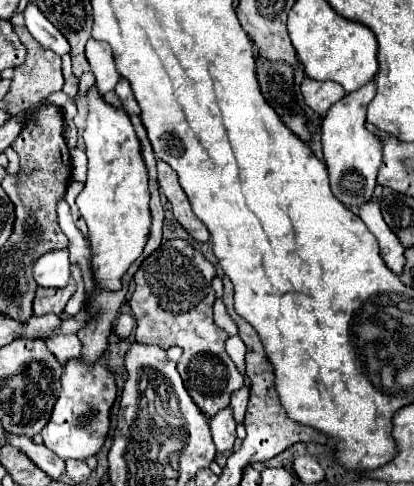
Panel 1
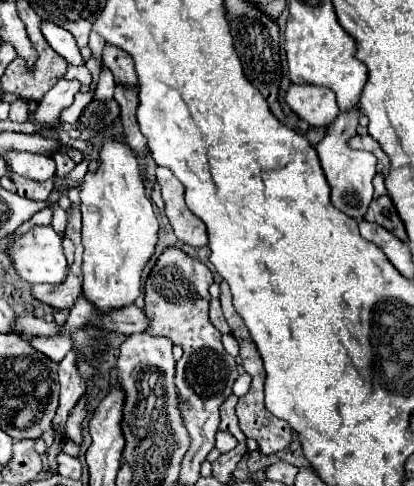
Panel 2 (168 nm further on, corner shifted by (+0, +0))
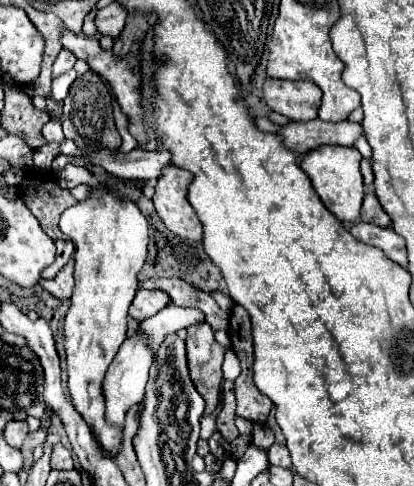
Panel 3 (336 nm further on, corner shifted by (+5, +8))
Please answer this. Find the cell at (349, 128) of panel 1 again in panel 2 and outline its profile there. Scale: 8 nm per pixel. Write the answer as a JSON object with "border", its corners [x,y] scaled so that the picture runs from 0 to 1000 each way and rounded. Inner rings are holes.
{"border":[[[865,226],[821,235],[792,259],[792,272],[778,284],[778,292],[763,300],[763,313],[773,321],[773,342],[783,350],[792,383],[797,383],[802,420],[816,432],[826,432],[831,440],[841,440],[845,449],[874,453],[899,416],[899,399],[903,399],[899,362],[908,358],[908,321],[894,313],[879,313],[879,309],[850,309],[841,300],[841,284],[860,276],[860,259],[865,259]]]}

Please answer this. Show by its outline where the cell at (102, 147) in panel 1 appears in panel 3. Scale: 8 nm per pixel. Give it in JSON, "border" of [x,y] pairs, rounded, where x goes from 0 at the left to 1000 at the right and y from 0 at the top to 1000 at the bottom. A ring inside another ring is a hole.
{"border":[[[220,387],[210,412],[186,416],[147,440],[143,469],[181,502],[181,597],[157,650],[167,811],[181,844],[229,881],[244,918],[278,934],[292,922],[292,881],[263,877],[249,860],[244,790],[258,753],[302,700],[307,638],[336,593],[331,564],[355,531],[360,461],[331,420],[287,391]]]}

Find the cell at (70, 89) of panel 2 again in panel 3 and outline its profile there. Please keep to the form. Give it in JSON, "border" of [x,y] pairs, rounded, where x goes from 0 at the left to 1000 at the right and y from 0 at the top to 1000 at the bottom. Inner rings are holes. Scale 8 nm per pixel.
{"border":[[[147,103],[147,107],[143,107],[143,115],[138,115],[138,123],[133,123],[133,132],[128,132],[128,160],[138,160],[138,156],[147,156],[147,152],[167,148],[167,144],[176,140],[181,123],[186,123],[186,119],[181,119],[181,115],[171,115],[171,107]]]}

